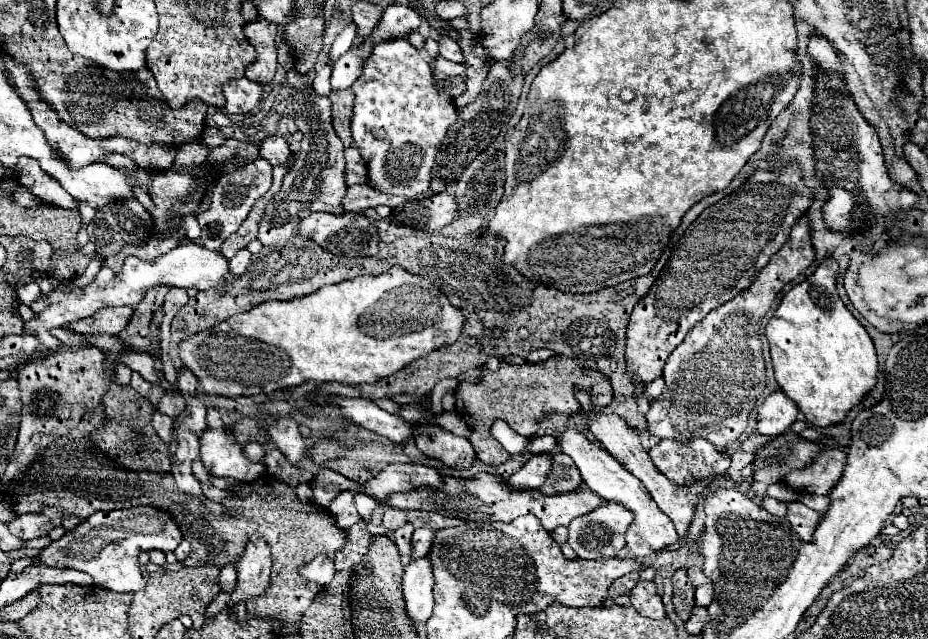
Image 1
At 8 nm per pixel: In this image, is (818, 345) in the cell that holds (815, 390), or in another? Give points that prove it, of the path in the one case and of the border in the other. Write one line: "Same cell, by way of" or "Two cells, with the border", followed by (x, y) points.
Same cell, by way of (838, 378)

